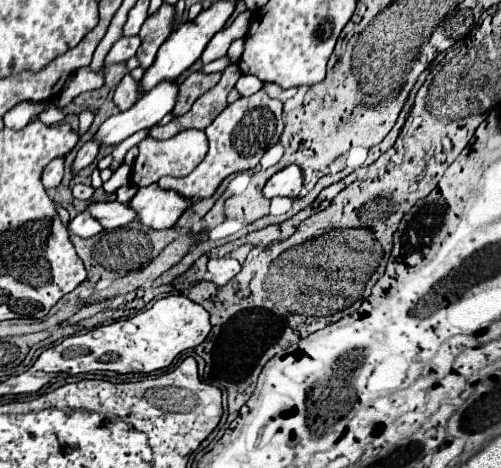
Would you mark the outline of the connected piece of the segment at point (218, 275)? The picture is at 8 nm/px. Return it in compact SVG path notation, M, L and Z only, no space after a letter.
M231 257L209 259L207 271L209 271L209 279L211 279L215 285L221 287L221 285L229 283L229 281L241 271L241 265L239 265L237 259L231 259Z

